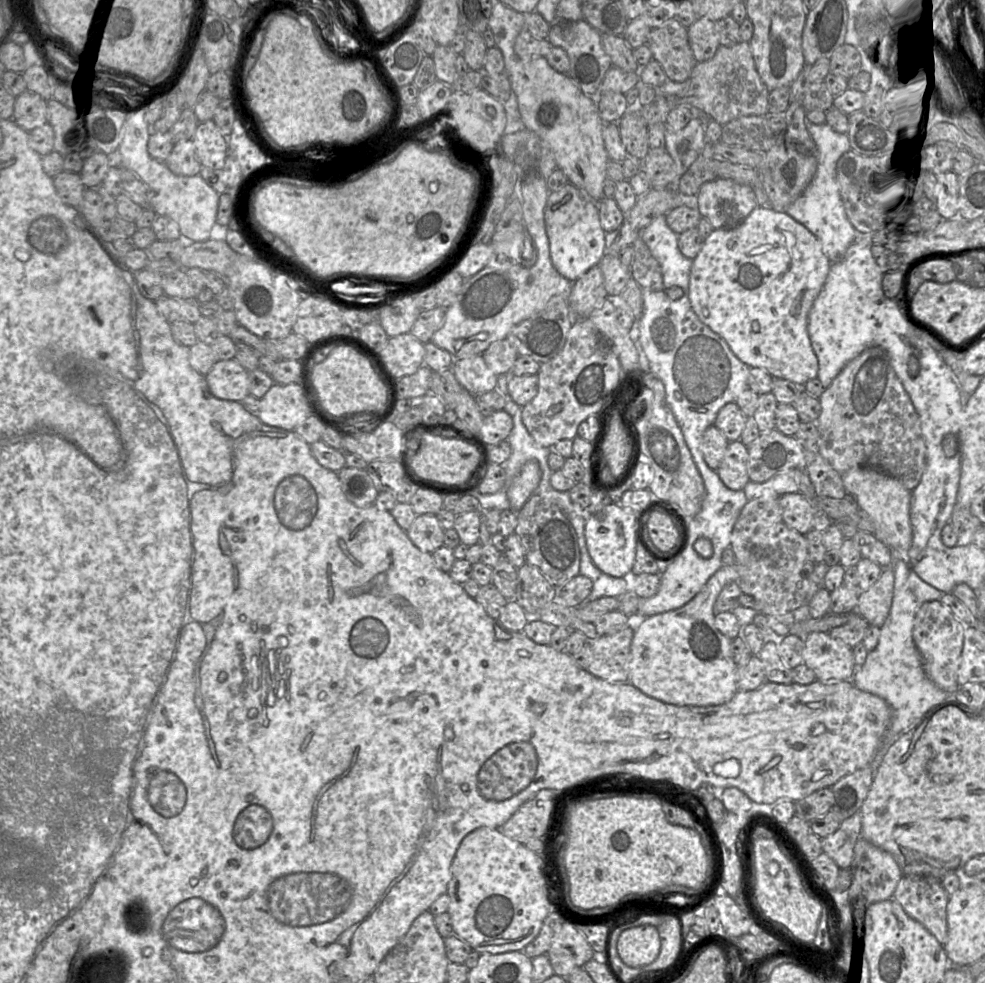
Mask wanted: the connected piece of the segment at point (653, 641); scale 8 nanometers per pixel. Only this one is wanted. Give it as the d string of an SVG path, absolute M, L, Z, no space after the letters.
M724 565L716 573L714 573L702 590L687 604L679 609L675 609L668 612L656 614L654 616L648 616L640 618L636 624L631 628L634 630L633 639L631 642L630 651L628 654L628 682L610 682L610 683L630 683L637 689L639 689L645 695L654 698L658 701L676 705L676 706L717 706L722 705L730 701L737 693L736 679L737 679L737 667L732 659L732 653L730 649L731 640L724 636L715 626L715 613L714 604L722 591L722 589L730 582L736 582L739 575L734 565Z

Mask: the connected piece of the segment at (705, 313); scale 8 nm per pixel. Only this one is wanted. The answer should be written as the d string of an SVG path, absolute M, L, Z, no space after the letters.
M757 206L740 224L731 229L714 229L705 238L699 254L692 260L688 297L691 307L700 321L723 338L733 353L750 367L765 369L773 378L782 378L795 384L804 385L817 378L818 359L813 350L808 332L808 314L826 280L831 262L824 255L820 241L804 225L797 222L785 211L769 206Z

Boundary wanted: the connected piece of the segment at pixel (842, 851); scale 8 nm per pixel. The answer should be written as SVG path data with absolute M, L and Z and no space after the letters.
M860 811L840 823L838 829L821 839L822 851L827 854L840 869L850 868L854 847L862 831Z

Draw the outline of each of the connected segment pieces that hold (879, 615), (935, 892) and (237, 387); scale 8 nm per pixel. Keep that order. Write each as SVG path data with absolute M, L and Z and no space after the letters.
M891 567L884 568L879 579L864 592L859 592L856 612L862 616L870 625L882 627L889 616L894 590L895 574Z
M908 875L899 881L893 898L905 912L920 922L943 946L948 941L947 905L950 895L945 890L942 877L932 875Z
M235 359L216 361L205 380L210 393L218 399L241 402L250 395L248 371Z

